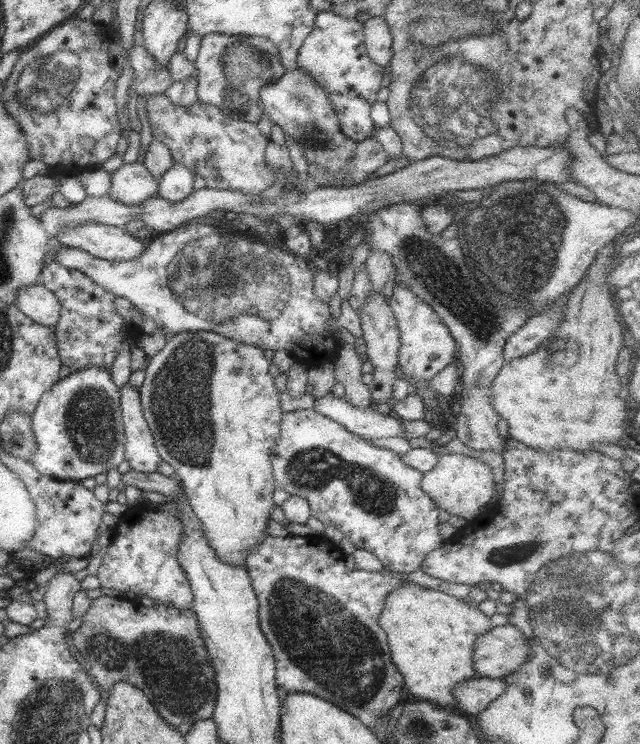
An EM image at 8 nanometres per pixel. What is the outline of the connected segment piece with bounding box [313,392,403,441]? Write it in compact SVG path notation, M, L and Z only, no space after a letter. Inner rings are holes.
M330 392L315 400L315 412L334 420L351 434L366 439L380 440L403 438L403 424L394 415L384 415L374 407L354 407L344 398L336 398Z

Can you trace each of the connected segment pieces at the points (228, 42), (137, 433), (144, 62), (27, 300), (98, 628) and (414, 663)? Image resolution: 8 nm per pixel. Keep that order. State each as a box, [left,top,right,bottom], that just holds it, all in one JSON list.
[[194,35,286,124],[120,384,162,473],[127,45,172,96],[14,282,62,329],[70,595,217,728],[378,583,492,706]]

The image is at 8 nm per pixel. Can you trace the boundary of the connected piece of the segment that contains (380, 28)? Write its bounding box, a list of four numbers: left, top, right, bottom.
[362,16,393,67]

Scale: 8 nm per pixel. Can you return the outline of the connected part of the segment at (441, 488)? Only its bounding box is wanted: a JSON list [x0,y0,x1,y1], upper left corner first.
[421,454,496,521]

